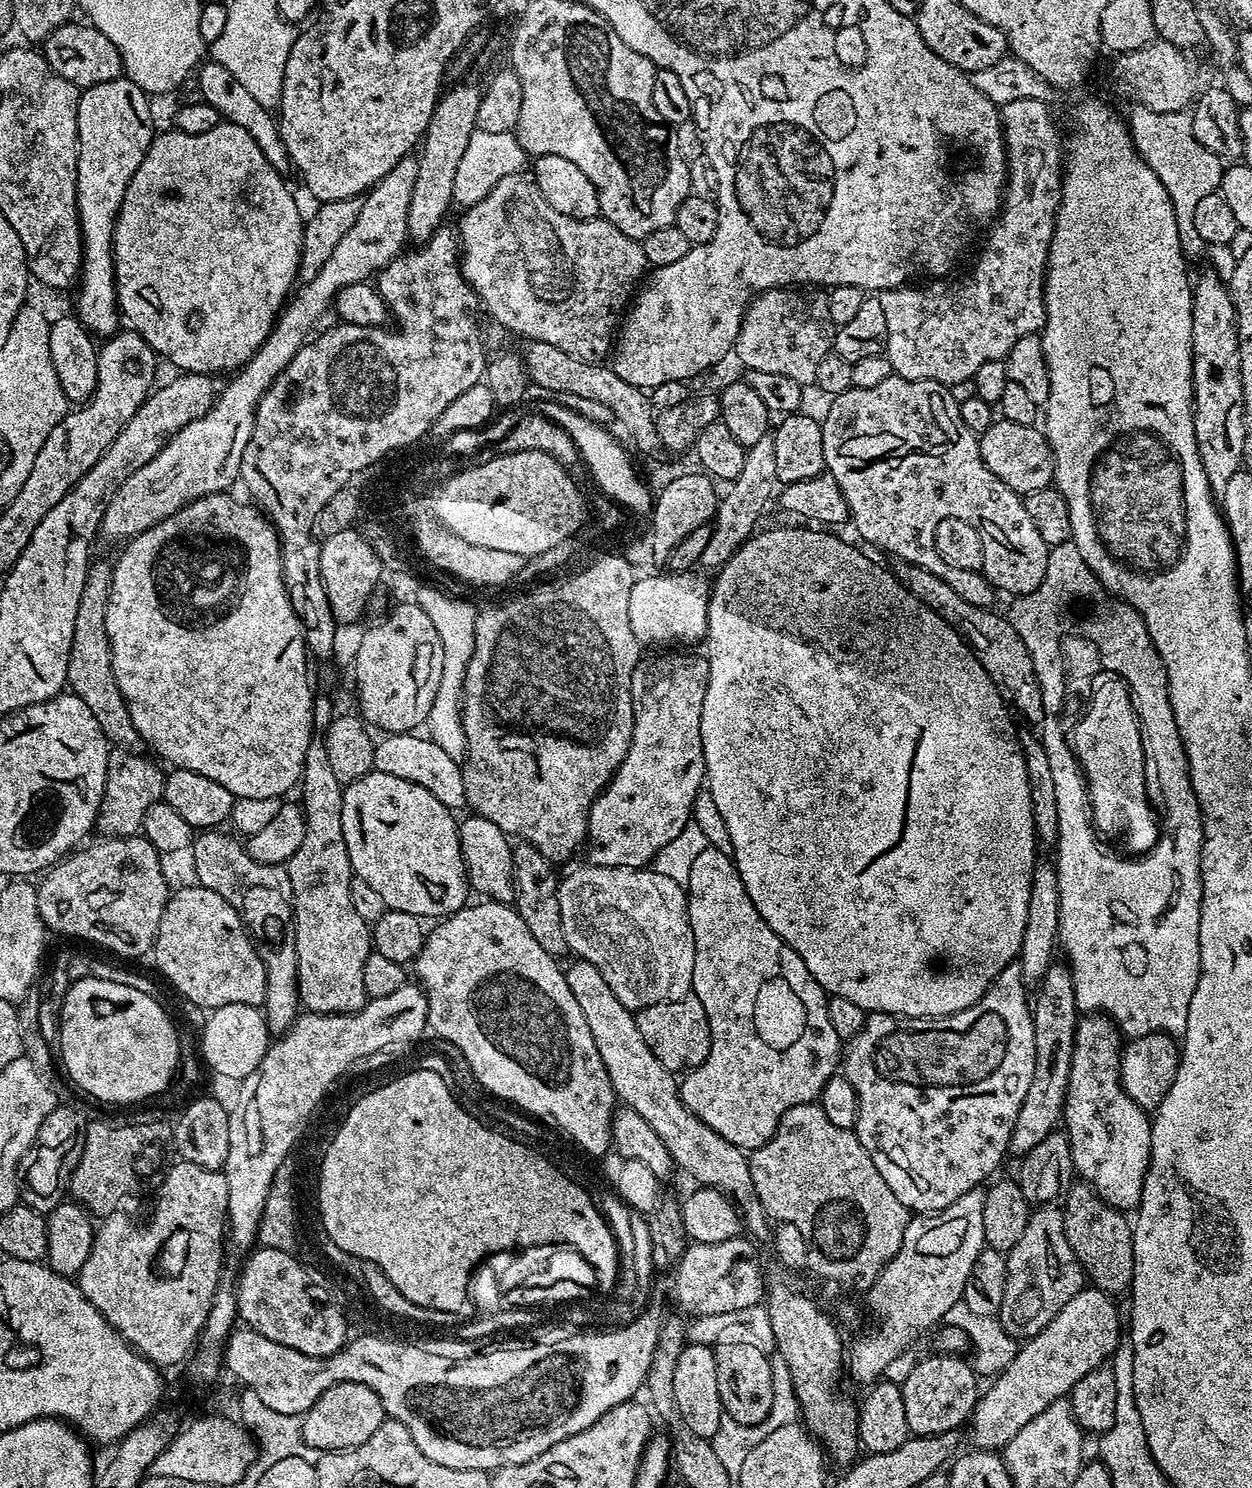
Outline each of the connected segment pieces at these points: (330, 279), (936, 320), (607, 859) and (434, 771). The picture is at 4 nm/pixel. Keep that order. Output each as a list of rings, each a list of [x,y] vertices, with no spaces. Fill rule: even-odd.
[[[406,155],[402,162],[398,162],[398,166],[394,166],[394,170],[390,170],[390,174],[386,174],[386,178],[368,189],[360,200],[354,226],[350,226],[342,242],[334,246],[334,254],[326,258],[326,266],[322,266],[314,278],[303,283],[300,286],[302,288],[298,288],[287,301],[266,343],[252,355],[239,374],[233,375],[236,377],[225,388],[223,385],[212,409],[202,418],[190,422],[190,426],[178,430],[178,434],[174,434],[174,438],[162,446],[157,456],[150,458],[142,470],[134,470],[134,474],[130,474],[130,478],[118,486],[118,494],[110,498],[110,506],[106,506],[106,514],[100,523],[101,537],[127,541],[174,514],[188,501],[197,500],[211,492],[228,492],[231,484],[240,480],[242,454],[250,442],[256,421],[256,407],[264,391],[282,370],[286,370],[290,358],[294,358],[294,354],[298,354],[298,350],[308,343],[317,331],[318,318],[330,311],[342,288],[371,281],[391,260],[405,251],[404,243],[408,244],[410,240],[407,215],[414,182],[418,178],[418,166],[415,155]]]
[[[1018,98],[1018,102],[1010,102],[1000,108],[1000,125],[1004,127],[1004,151],[1008,153],[1008,174],[1004,198],[1000,205],[999,213],[994,223],[987,229],[988,241],[976,260],[976,265],[964,276],[964,284],[951,284],[951,279],[936,278],[925,288],[912,288],[913,286],[901,286],[890,288],[886,292],[879,293],[878,298],[882,302],[882,311],[886,314],[886,330],[888,339],[886,341],[886,357],[895,375],[907,380],[933,380],[945,386],[960,384],[971,381],[972,376],[982,366],[991,360],[1003,360],[1007,356],[1010,346],[1018,342],[1018,338],[1037,335],[1044,327],[1044,276],[1048,273],[1048,251],[1052,235],[1056,229],[1056,212],[1060,209],[1060,193],[1062,191],[1062,157],[1065,155],[1065,145],[1060,145],[1060,132],[1052,121],[1052,112],[1049,105],[1043,100],[1034,98]]]
[[[645,655],[640,661],[634,666],[634,674],[630,678],[630,694],[632,695],[632,709],[634,710],[634,726],[632,727],[632,741],[630,742],[630,750],[626,754],[626,758],[622,762],[622,766],[618,766],[616,773],[612,775],[612,783],[607,784],[604,791],[597,796],[596,800],[592,804],[592,809],[588,815],[588,839],[586,841],[586,852],[588,848],[588,860],[589,865],[598,868],[643,868],[651,865],[652,860],[655,858],[656,852],[662,850],[668,842],[678,837],[684,827],[687,826],[688,822],[692,819],[692,807],[694,806],[694,800],[696,795],[705,787],[706,784],[706,773],[704,770],[704,751],[702,750],[702,702],[706,698],[706,686],[708,685],[708,661],[703,655],[700,656],[648,656]]]
[[[411,731],[381,735],[376,740],[373,769],[382,774],[394,774],[394,778],[406,778],[406,782],[414,782],[422,786],[422,790],[430,790],[430,794],[434,794],[438,802],[450,809],[463,809],[466,805],[466,794],[460,773],[461,761],[450,758],[450,754],[446,754],[446,750],[442,750],[442,746],[435,744],[427,735],[416,735],[420,734]]]

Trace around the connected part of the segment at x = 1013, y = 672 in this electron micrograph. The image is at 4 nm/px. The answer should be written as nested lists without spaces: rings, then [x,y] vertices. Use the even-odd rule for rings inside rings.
[[[903,562],[895,566],[897,568],[894,568],[894,575],[903,584],[904,589],[914,594],[914,598],[918,598],[930,610],[934,610],[934,614],[943,618],[964,639],[965,644],[978,658],[982,670],[990,674],[997,688],[1010,701],[1011,707],[1017,713],[1020,711],[1030,723],[1036,724],[1032,726],[1043,725],[1046,713],[1042,702],[1042,690],[1036,677],[1034,662],[1030,658],[1030,650],[1026,650],[1026,642],[1022,642],[1022,634],[1018,634],[1015,623],[992,612],[991,607],[983,608],[974,606],[974,602],[966,602],[966,598],[960,597],[951,586],[946,586],[942,578],[930,574],[928,570],[922,570],[920,566]]]

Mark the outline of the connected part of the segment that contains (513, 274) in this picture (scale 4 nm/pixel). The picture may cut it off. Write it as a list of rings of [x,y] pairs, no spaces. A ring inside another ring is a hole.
[[[517,174],[502,178],[502,182],[498,182],[492,187],[490,194],[486,194],[477,204],[470,206],[463,213],[464,217],[460,220],[460,228],[458,227],[458,243],[462,253],[460,272],[463,274],[466,283],[475,290],[482,308],[484,304],[485,310],[492,315],[489,317],[495,323],[507,328],[509,333],[516,335],[517,332],[518,335],[524,336],[523,338],[528,340],[550,342],[550,346],[558,346],[558,350],[570,354],[575,360],[585,360],[591,364],[601,363],[605,359],[604,355],[607,352],[609,355],[613,351],[614,337],[617,335],[618,325],[621,323],[638,285],[645,279],[646,273],[649,271],[650,266],[646,262],[643,243],[638,240],[631,240],[626,234],[622,234],[622,230],[618,230],[609,220],[603,218],[575,220],[574,218],[566,218],[566,214],[558,214],[558,210],[554,210],[554,206],[550,206],[550,202],[546,202],[546,198],[542,198],[536,183],[529,177],[527,180],[526,177],[527,175]]]

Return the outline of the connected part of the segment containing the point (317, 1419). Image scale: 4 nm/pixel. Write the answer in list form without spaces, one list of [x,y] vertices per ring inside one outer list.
[[[342,1382],[338,1386],[330,1386],[330,1390],[326,1390],[322,1398],[318,1398],[318,1402],[314,1402],[314,1406],[310,1406],[310,1410],[304,1413],[301,1438],[309,1449],[317,1448],[320,1454],[357,1448],[366,1442],[366,1438],[370,1438],[370,1434],[374,1434],[374,1430],[378,1430],[378,1426],[382,1426],[385,1418],[382,1402],[378,1394],[370,1390],[370,1386]]]

